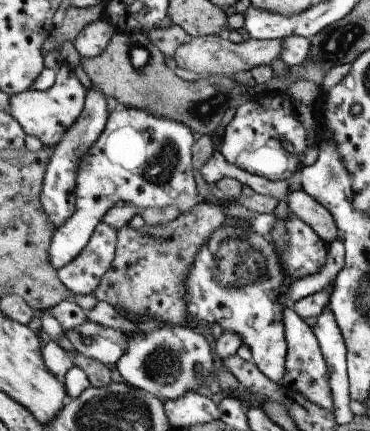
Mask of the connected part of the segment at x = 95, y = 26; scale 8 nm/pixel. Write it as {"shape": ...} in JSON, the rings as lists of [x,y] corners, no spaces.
{"shape":[[[107,20],[92,21],[79,32],[73,44],[80,57],[92,58],[105,51],[114,33],[114,27]]]}

